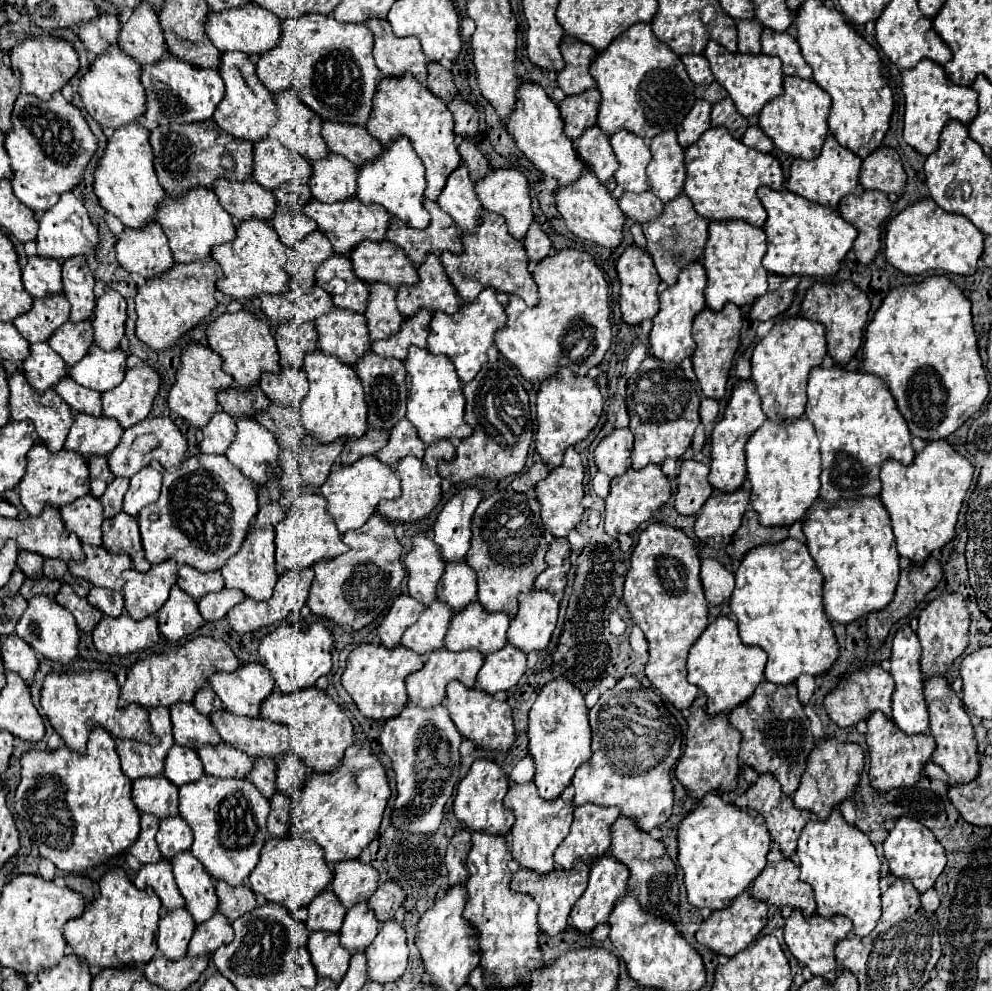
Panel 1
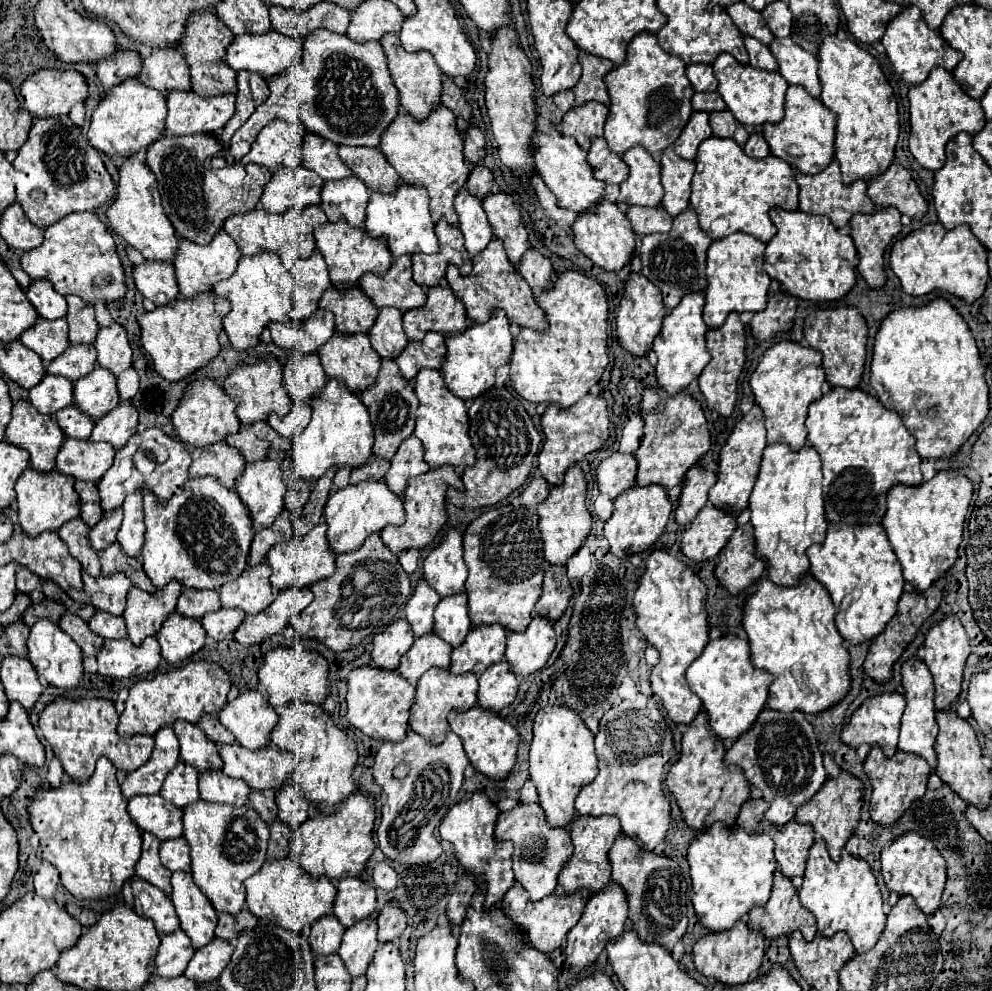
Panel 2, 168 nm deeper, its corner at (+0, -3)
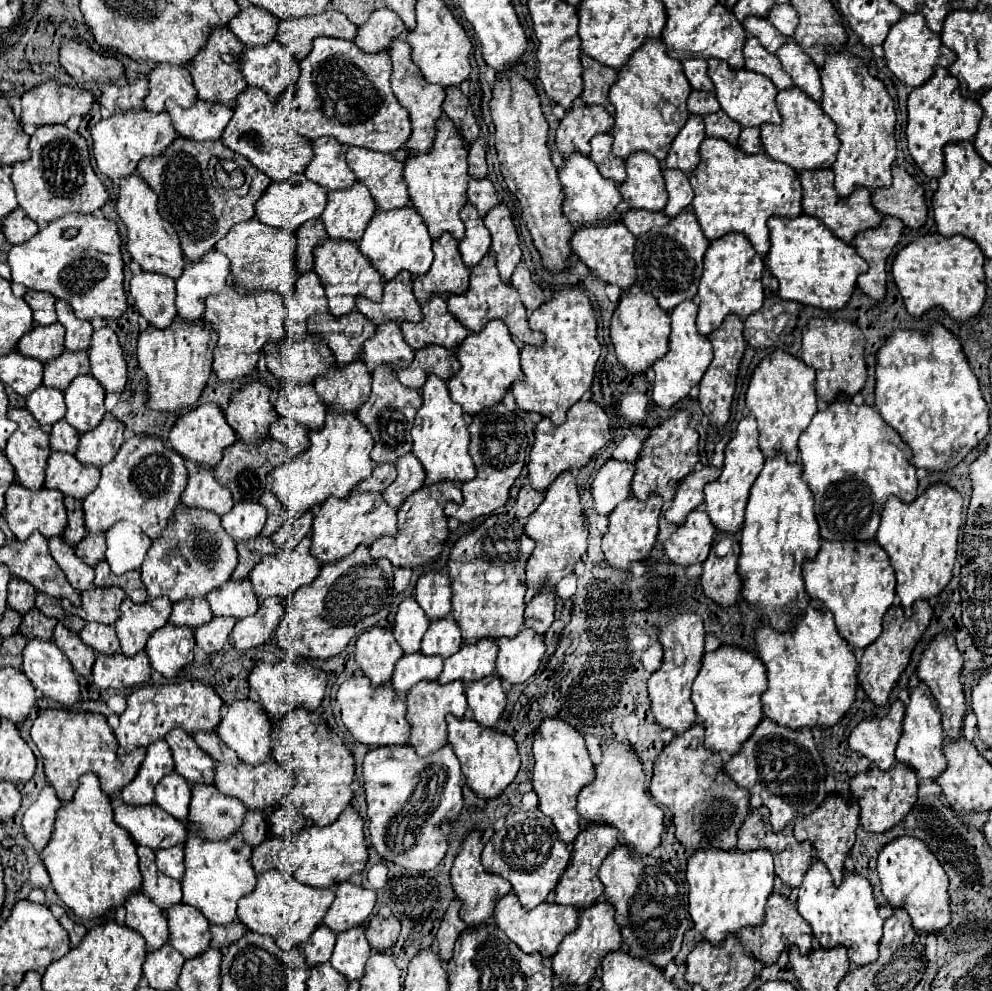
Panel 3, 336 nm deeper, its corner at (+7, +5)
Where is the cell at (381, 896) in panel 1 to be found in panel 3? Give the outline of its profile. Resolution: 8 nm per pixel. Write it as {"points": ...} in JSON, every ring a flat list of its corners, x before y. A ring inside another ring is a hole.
{"points":[[379,914,371,916,367,924,367,940,375,950,387,950,395,944,399,936,399,920,395,916,383,918]]}

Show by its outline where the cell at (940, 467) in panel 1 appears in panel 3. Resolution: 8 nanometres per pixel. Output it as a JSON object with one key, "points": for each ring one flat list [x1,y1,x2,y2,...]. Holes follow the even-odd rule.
{"points":[[943,482,931,484,913,500,913,504,903,504,897,496,887,500,875,540,891,558,891,566,897,576,897,596,905,608,905,616,911,616,911,606,915,600,929,600,949,584,961,528,961,506,963,496]]}

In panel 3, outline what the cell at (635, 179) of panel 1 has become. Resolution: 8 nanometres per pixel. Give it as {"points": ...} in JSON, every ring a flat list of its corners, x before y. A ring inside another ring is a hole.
{"points":[[635,152,625,160,627,180,619,184,619,192,629,208,645,208,659,212,667,204,661,162,647,152]]}

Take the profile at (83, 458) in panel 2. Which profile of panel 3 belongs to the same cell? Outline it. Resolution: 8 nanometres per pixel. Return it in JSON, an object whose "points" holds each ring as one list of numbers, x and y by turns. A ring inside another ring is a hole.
{"points":[[51,452,45,474,47,488,57,488,65,496,83,500,89,492,97,488,97,482,99,482,99,468,79,464,79,460,75,460,75,454]]}

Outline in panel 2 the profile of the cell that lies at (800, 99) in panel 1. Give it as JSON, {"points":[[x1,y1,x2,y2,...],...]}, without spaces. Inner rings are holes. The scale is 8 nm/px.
{"points":[[790,86,786,92,786,116,780,124,766,124,764,138,770,152,790,166,798,168,802,174,818,174,834,160,834,134,836,116,820,100,808,96,802,86]]}

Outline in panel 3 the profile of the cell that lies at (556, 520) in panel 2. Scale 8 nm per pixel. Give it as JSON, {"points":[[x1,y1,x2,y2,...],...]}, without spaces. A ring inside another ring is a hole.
{"points":[[563,472,555,478,555,484,547,488,545,500,529,516,525,524,527,536,537,540,533,554,527,560,527,588,535,592,543,586,555,586,563,576,573,572,575,560,581,558,587,550,587,526,583,506,579,502,579,492,571,472]]}

